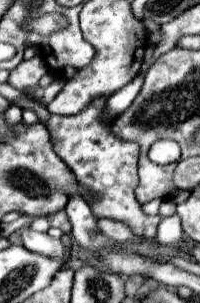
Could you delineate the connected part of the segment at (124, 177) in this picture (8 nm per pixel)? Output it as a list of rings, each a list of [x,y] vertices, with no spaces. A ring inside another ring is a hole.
[[[94,97],[86,109],[76,115],[50,115],[46,123],[58,157],[72,169],[80,187],[86,189],[86,201],[98,219],[114,219],[132,229],[136,237],[154,237],[160,223],[160,215],[148,217],[142,213],[140,203],[134,197],[138,187],[138,145],[118,141],[110,133],[110,125],[100,121],[100,113],[106,105],[106,97]]]

